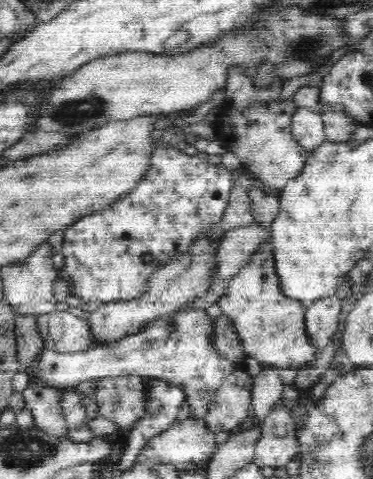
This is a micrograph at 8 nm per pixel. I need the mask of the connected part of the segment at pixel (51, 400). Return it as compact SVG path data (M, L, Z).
M33 384L28 385L22 392L26 398L26 408L34 416L34 426L52 436L65 439L66 437L62 437L62 435L68 431L63 424L63 416L61 416L61 408L59 408L61 389Z

